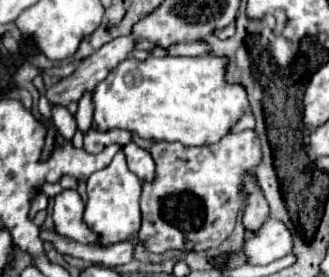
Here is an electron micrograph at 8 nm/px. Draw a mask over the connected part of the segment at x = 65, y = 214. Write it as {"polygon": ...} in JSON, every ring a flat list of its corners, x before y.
{"polygon":[[63,190,61,194,57,194,55,206,53,206,55,230,61,236,71,238,75,242,97,244,97,234,91,232,83,222,83,210,85,210,85,204,77,190]]}

